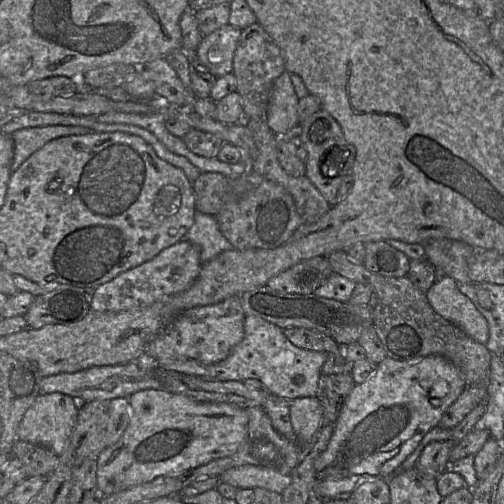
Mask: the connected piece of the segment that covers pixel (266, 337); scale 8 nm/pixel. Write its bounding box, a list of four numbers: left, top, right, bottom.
[201,316,328,400]

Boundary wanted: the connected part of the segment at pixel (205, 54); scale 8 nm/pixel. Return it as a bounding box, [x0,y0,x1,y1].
[193,23,241,78]

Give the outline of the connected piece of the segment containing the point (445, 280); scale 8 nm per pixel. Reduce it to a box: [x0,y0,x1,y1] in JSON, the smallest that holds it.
[426,275,489,344]

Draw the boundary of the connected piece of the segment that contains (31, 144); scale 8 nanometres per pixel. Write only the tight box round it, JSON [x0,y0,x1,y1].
[11,125,91,173]

